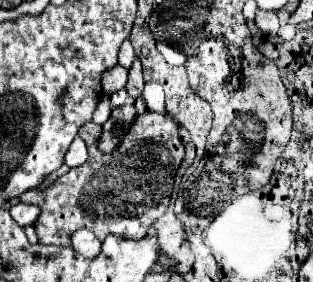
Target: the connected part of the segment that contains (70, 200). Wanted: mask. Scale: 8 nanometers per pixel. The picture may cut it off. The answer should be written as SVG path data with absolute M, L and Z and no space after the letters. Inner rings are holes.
M147 110L145 114L137 116L131 130L127 136L121 140L121 144L105 154L97 150L97 140L101 138L101 126L95 122L89 122L81 128L79 136L85 140L89 146L89 160L77 168L71 168L67 174L63 174L51 188L47 190L29 190L21 194L21 202L37 204L41 208L41 216L35 222L37 236L41 244L59 244L59 246L71 246L71 234L79 228L95 230L95 236L99 240L105 240L107 234L115 234L127 240L141 240L141 236L147 234L147 230L153 226L153 222L163 216L169 208L171 200L171 188L173 188L173 178L177 174L177 168L181 166L185 146L179 136L179 122L171 114L159 114Z

